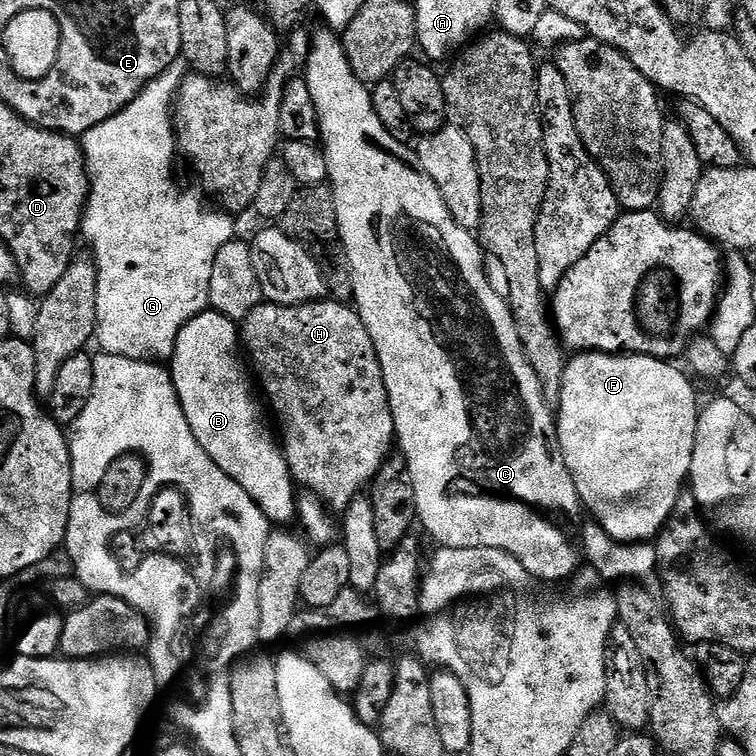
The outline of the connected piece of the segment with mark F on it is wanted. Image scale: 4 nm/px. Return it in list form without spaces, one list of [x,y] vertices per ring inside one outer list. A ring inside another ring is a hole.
[[[581,352],[573,355],[564,365],[562,394],[556,416],[556,433],[560,439],[560,457],[574,478],[581,505],[586,509],[587,515],[589,512],[593,516],[591,519],[599,524],[610,538],[625,545],[639,545],[639,540],[655,541],[666,521],[672,517],[672,511],[678,502],[680,493],[686,488],[690,462],[694,454],[694,438],[696,437],[696,423],[700,417],[700,408],[698,403],[696,404],[696,392],[692,389],[691,382],[675,368],[676,366],[675,363],[659,360],[653,356],[614,352]]]

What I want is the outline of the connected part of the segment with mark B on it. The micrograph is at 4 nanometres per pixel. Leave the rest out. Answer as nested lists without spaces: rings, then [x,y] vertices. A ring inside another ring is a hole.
[[[211,310],[198,313],[178,334],[170,371],[186,422],[190,422],[190,430],[202,450],[254,498],[269,525],[288,526],[291,520],[293,523],[298,516],[298,485],[292,479],[273,425],[264,424],[261,401],[242,359],[237,321]]]

